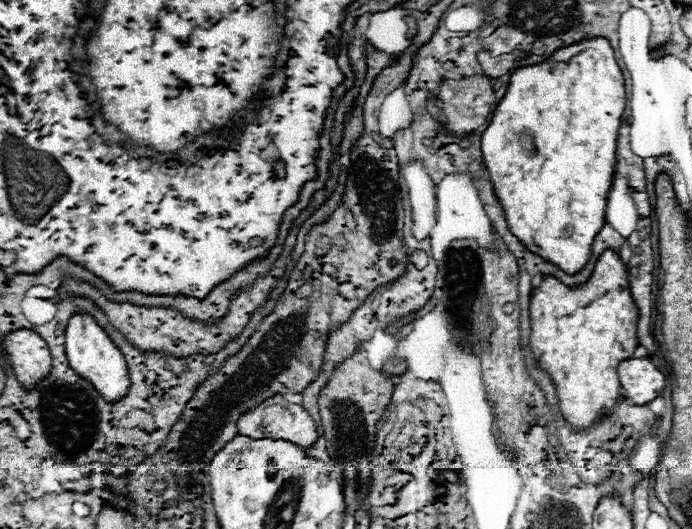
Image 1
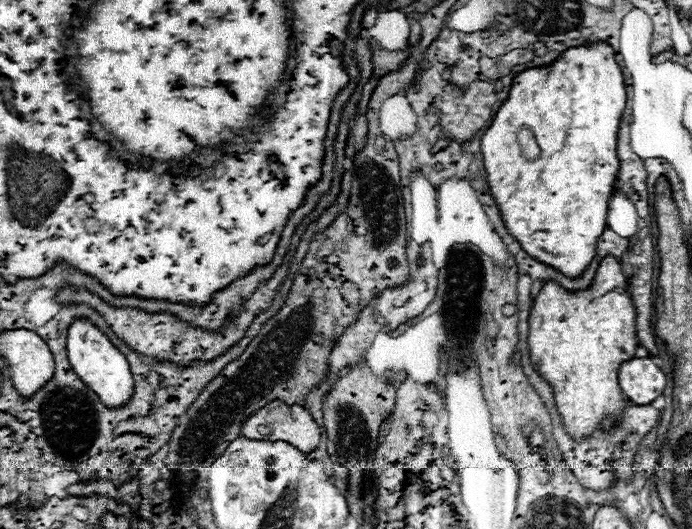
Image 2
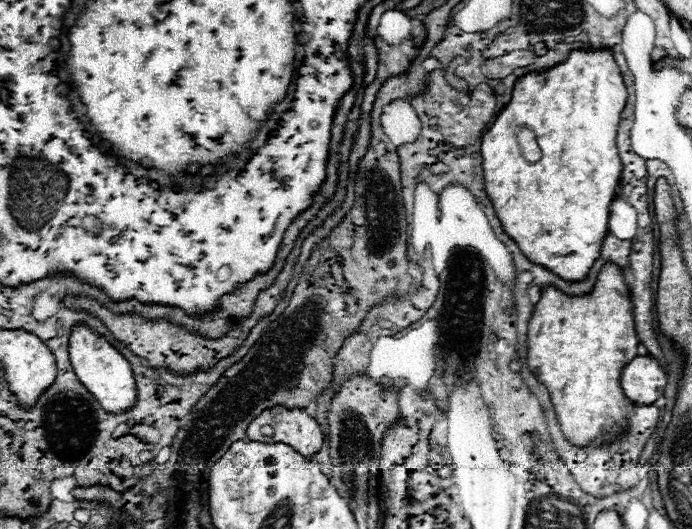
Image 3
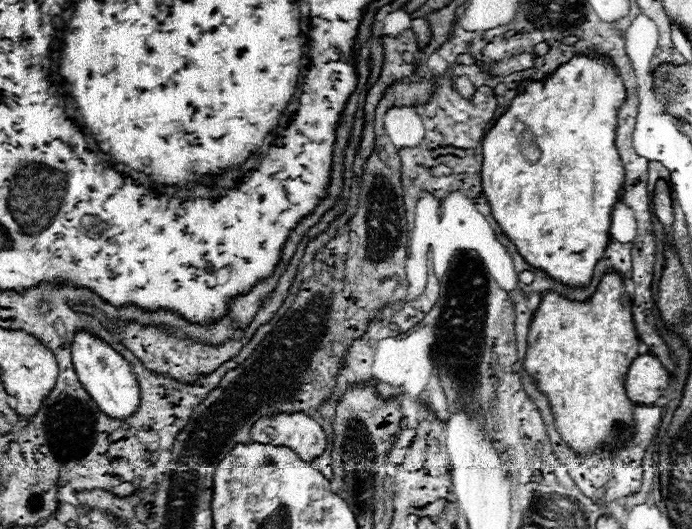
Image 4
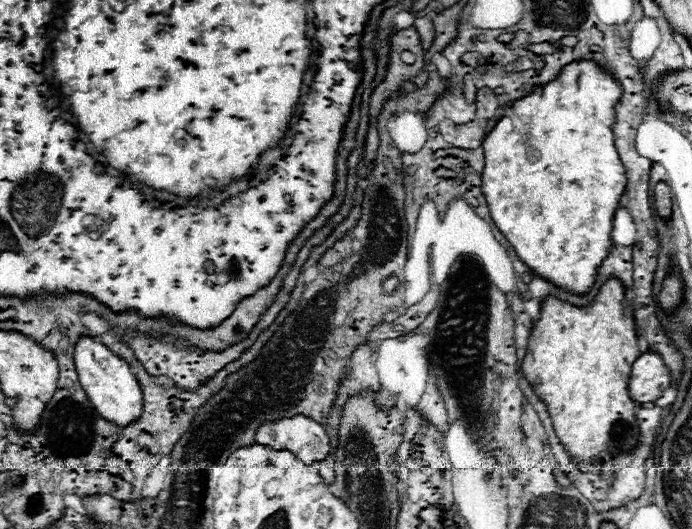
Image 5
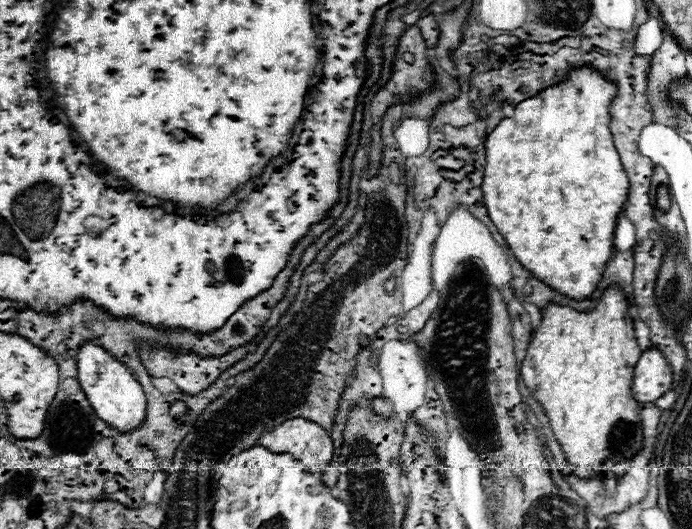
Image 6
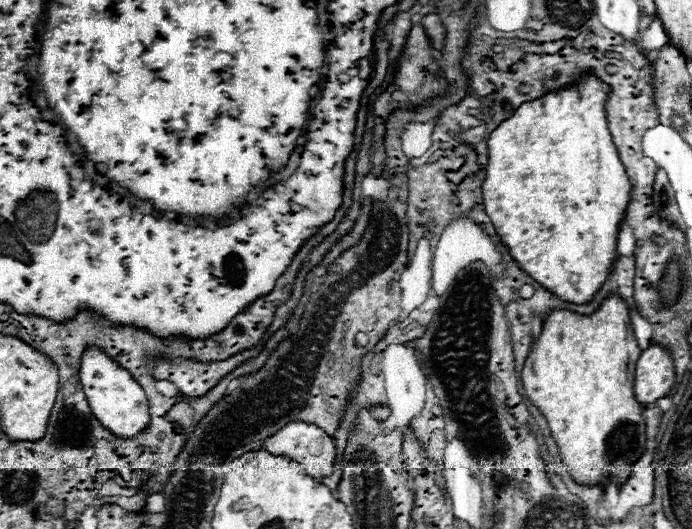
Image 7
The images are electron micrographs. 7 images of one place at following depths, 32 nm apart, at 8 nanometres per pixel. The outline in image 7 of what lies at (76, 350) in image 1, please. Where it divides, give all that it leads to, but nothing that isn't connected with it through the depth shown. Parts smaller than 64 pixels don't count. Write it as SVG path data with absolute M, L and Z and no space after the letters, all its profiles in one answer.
M90 346L82 352L80 384L90 402L94 416L110 432L114 432L118 436L134 436L142 428L146 428L150 416L148 416L148 398L146 398L142 386L132 378L132 374L128 370L124 370L120 364L116 364L100 348Z

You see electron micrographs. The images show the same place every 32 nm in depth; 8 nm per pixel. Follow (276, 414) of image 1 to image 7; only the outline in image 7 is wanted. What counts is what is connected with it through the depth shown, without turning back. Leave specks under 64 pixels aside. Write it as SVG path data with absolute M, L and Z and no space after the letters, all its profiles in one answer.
M302 420L288 422L274 436L264 440L264 448L276 456L290 456L314 478L324 478L334 470L334 442L316 424L306 424Z

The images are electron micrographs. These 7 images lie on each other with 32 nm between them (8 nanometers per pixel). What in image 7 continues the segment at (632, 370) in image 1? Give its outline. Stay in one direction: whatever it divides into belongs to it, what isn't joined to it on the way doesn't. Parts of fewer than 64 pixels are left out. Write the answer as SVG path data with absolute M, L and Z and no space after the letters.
M652 344L642 350L634 370L634 396L640 404L652 404L674 386L674 364L670 356Z

